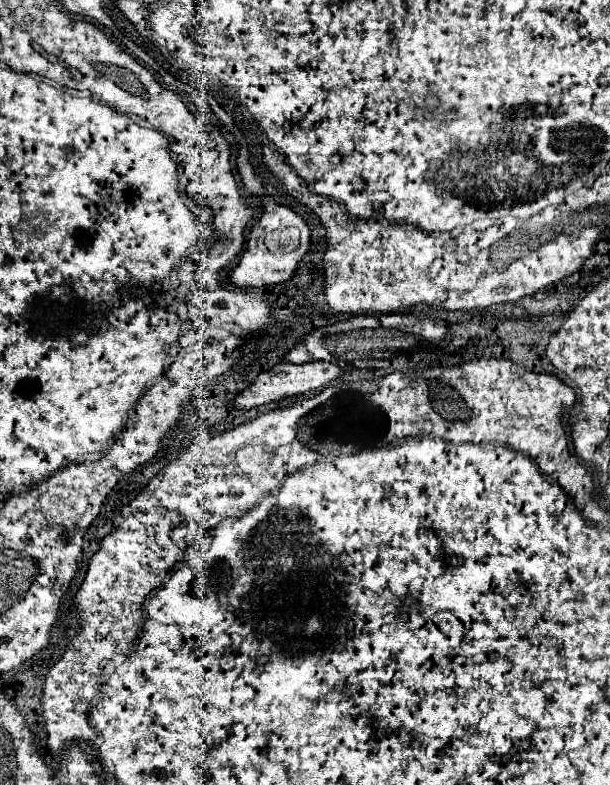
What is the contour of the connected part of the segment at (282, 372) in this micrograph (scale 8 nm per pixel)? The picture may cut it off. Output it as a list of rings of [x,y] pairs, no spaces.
[[[281,362],[281,364],[273,366],[267,372],[261,372],[249,388],[239,392],[235,396],[235,400],[233,400],[233,406],[239,408],[239,410],[249,410],[249,408],[255,408],[255,406],[263,406],[263,404],[269,404],[269,402],[283,400],[283,398],[309,394],[309,392],[325,388],[339,374],[341,374],[341,368],[335,366],[335,364],[329,364],[329,362],[309,362],[309,364],[301,364],[301,366],[289,364],[289,362]]]

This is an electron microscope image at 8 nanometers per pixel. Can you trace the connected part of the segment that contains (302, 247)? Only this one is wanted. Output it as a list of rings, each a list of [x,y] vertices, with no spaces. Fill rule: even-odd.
[[[269,196],[263,206],[263,214],[259,216],[257,224],[251,230],[251,236],[247,238],[247,248],[239,264],[229,272],[227,280],[237,288],[263,288],[289,280],[303,254],[309,252],[309,238],[311,232],[305,220],[291,208],[275,204],[275,200]]]

